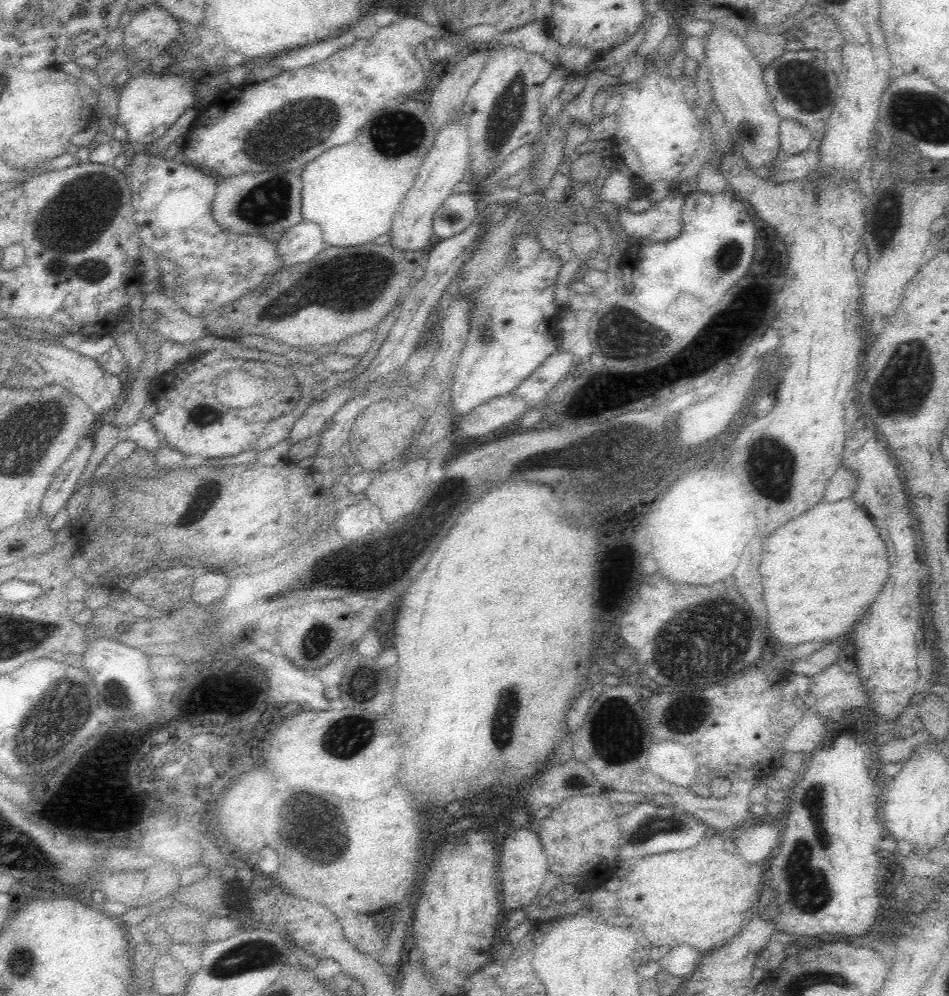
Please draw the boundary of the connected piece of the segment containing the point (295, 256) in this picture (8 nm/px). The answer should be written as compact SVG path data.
M301 222L287 229L277 246L282 263L295 266L312 261L322 248L326 248L322 234L322 229L315 223Z

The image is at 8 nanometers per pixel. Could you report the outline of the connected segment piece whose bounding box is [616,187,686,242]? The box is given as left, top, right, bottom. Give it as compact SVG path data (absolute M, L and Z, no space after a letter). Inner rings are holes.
M686 187L674 189L663 200L654 202L648 210L644 212L630 212L628 209L616 209L618 223L628 233L633 240L644 240L650 242L668 242L680 236L682 232L682 208L686 199Z

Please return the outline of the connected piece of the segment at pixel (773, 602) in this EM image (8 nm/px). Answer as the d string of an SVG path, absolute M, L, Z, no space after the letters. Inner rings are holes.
M852 500L816 504L770 534L762 546L762 554L766 554L760 558L760 574L768 610L768 628L772 636L780 638L784 644L802 644L812 640L832 642L830 638L844 634L862 614L868 612L870 604L888 580L890 570L886 546L880 540L878 528Z

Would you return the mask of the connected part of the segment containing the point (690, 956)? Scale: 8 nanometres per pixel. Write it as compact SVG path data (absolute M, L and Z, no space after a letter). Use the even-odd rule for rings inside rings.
M680 944L671 949L666 949L657 957L661 969L676 977L687 978L699 964L703 953L694 950L688 944Z

